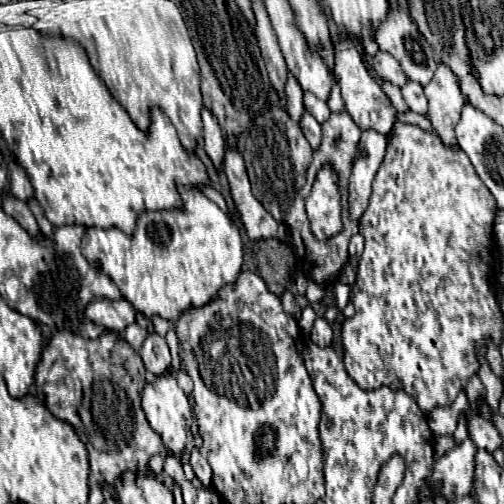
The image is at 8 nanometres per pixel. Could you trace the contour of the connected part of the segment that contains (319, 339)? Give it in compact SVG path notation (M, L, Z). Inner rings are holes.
M317 319L313 325L313 331L311 331L311 341L319 347L327 347L327 345L331 345L331 339L333 339L331 325L325 319Z

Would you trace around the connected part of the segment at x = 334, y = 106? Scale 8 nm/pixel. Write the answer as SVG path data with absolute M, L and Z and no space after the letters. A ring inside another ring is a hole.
M335 79L335 83L333 83L333 89L331 89L331 95L329 95L327 105L329 105L331 111L343 111L343 99L341 99L341 89L339 89L337 79Z

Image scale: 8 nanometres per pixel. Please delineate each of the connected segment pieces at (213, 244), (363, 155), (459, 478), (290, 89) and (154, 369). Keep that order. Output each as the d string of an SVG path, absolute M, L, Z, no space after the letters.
M181 187L181 199L185 199L185 211L141 213L131 239L113 227L91 227L83 237L87 259L101 261L121 295L139 313L159 315L167 321L177 321L181 313L213 301L219 289L237 281L243 265L243 241L237 225L197 189Z
M367 129L361 133L359 155L353 161L353 173L349 177L349 203L351 203L351 219L359 219L367 207L371 195L371 183L385 157L387 137Z
M467 437L453 451L445 453L439 461L435 461L431 483L433 487L437 487L437 483L443 481L441 489L447 501L453 501L457 497L465 497L471 493L475 495L475 487L473 487L475 453L477 453L477 447L471 441L471 437Z
M291 71L287 75L287 83L285 83L283 93L285 93L285 105L287 105L287 111L289 111L291 119L299 123L301 113L303 113L303 89L297 83L297 79L293 77Z
M149 333L147 339L139 351L143 363L145 363L145 369L151 371L153 375L161 375L165 373L167 369L171 369L171 353L169 353L169 347L165 343L165 339L157 333Z

